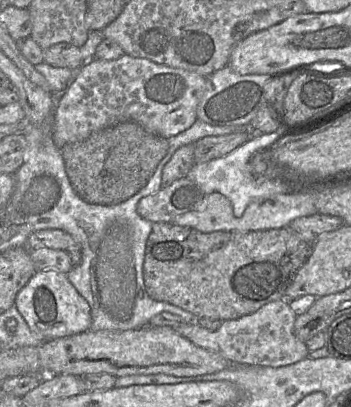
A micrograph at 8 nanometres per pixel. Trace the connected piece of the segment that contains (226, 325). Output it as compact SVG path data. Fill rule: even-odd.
M285 299L265 304L256 312L233 320L225 320L219 329L210 331L198 323L182 321L174 330L195 345L214 352L231 365L260 365L272 368L288 366L308 357L304 342L294 333L296 315Z

